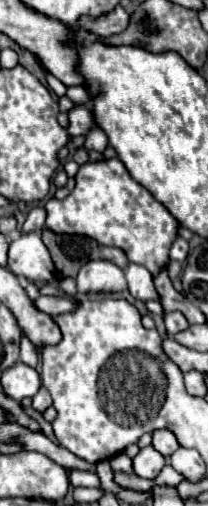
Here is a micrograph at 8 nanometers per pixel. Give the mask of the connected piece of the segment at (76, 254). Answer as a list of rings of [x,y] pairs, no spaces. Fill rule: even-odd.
[[[44,230],[42,240],[46,242],[58,276],[70,276],[76,278],[78,270],[88,260],[110,260],[122,270],[128,266],[128,258],[118,248],[108,248],[98,244],[92,238],[86,236],[70,236],[70,234],[54,234],[50,230]]]

